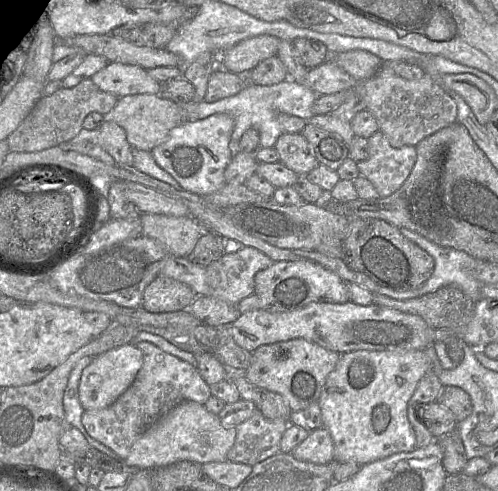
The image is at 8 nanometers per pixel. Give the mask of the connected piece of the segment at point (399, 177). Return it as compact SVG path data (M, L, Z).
M379 130L368 138L368 152L368 158L357 163L359 174L372 183L382 198L403 185L417 159L415 146L394 148Z

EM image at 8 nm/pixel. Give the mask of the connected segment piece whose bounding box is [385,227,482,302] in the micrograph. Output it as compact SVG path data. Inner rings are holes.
M402 227L399 228L399 230L406 238L416 243L429 255L431 255L434 259L434 269L429 279L420 288L405 292L393 292L393 290L385 288L385 295L393 299L404 300L417 298L427 293L435 292L445 286L454 286L459 288L474 302L481 298L480 291L482 284L473 277L473 268L477 259L471 257L464 251L437 245L407 228Z

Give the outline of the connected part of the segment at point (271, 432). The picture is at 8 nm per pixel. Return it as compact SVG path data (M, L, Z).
M256 408L250 418L235 426L236 439L234 445L227 453L226 460L253 466L277 454L280 452L282 435L289 423L289 421L284 419L268 419Z

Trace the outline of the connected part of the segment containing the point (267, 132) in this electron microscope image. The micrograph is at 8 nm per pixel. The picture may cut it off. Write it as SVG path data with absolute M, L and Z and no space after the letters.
M286 79L278 84L261 86L256 84L245 84L242 90L233 96L218 100L213 103L201 101L190 102L180 105L185 113L186 120L204 119L215 114L227 114L234 120L234 128L231 136L231 147L233 151L238 150L238 143L249 128L259 132L259 147L274 147L277 139L282 134L278 122L279 114L289 114L304 120L314 116L313 105L318 95L305 85L300 85L291 79Z

